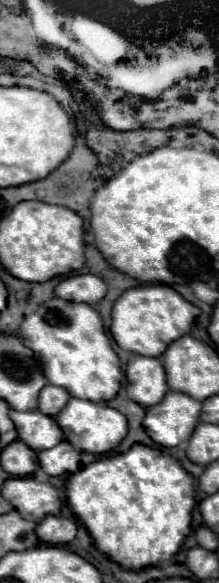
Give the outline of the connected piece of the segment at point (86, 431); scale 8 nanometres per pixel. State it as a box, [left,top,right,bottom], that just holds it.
[56,397,128,455]

